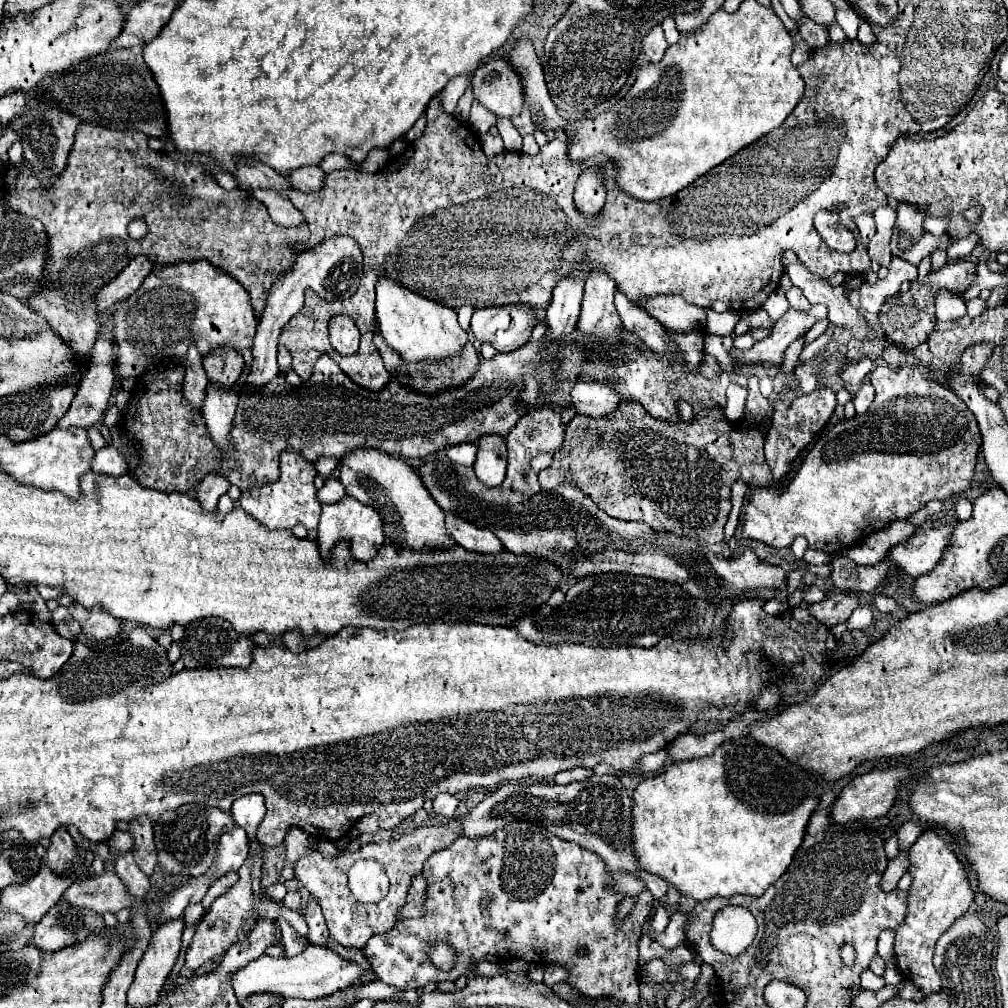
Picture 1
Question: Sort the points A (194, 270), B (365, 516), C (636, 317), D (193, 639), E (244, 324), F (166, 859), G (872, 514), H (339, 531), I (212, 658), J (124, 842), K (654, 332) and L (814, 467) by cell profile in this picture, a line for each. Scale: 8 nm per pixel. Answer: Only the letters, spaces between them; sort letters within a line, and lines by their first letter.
A E
B H
C K
D I
F
G L
J

